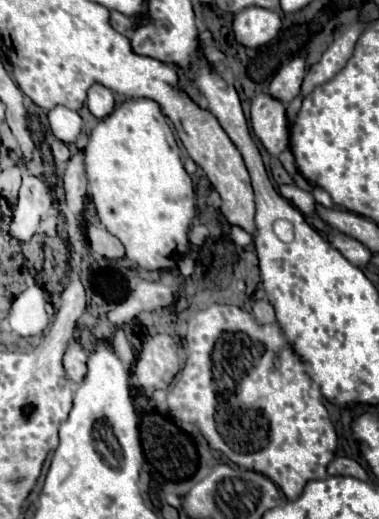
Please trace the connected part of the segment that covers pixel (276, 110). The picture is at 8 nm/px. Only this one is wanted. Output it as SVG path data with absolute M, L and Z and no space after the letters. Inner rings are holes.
M258 95L250 107L252 131L270 155L280 155L288 147L288 121L286 109L270 95Z

